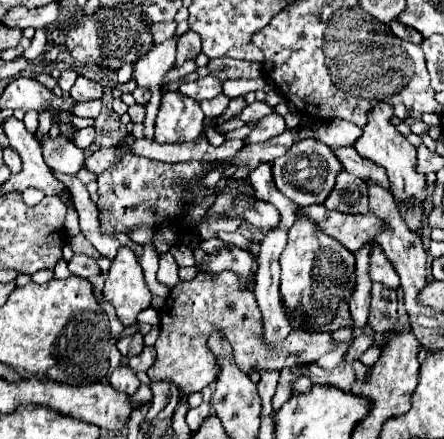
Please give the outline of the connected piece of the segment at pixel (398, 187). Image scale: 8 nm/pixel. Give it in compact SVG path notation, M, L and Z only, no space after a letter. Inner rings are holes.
M378 102L370 112L368 112L368 122L366 126L362 128L362 136L356 140L354 148L358 150L360 156L380 164L386 168L388 172L388 180L390 180L390 186L392 186L392 194L394 198L402 200L402 202L410 202L414 204L416 208L408 208L406 210L406 224L410 230L418 232L420 234L420 216L422 216L422 202L426 198L426 192L424 192L424 176L422 174L416 174L414 166L416 166L416 148L406 140L406 136L402 136L396 126L390 122L394 118L392 114L392 106L388 106L386 102Z

